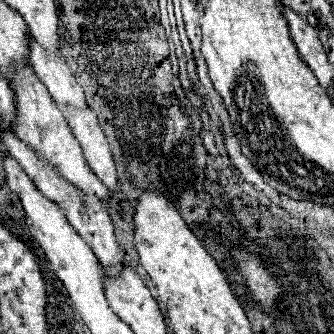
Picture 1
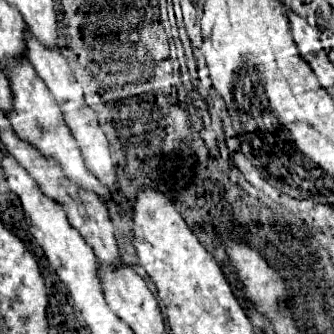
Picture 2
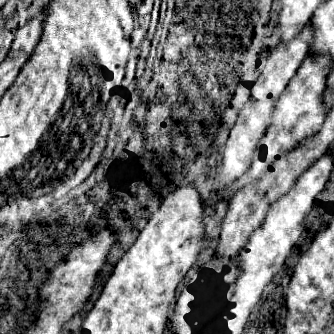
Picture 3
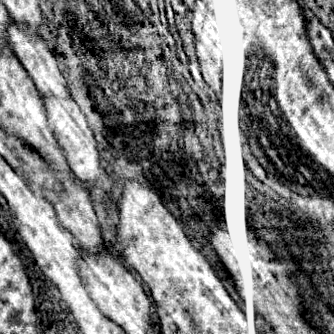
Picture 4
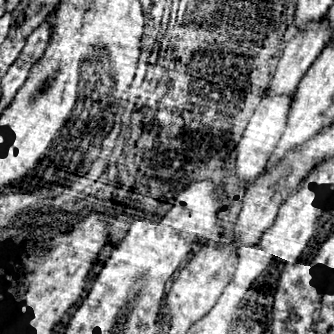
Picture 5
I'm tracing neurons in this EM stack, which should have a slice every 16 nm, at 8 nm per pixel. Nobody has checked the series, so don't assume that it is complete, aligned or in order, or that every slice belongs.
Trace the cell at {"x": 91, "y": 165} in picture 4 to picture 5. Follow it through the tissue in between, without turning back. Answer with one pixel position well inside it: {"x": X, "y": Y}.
{"x": 258, "y": 142}

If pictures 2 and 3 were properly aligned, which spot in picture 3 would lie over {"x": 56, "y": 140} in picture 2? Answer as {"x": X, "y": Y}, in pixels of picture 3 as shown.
{"x": 277, "y": 140}

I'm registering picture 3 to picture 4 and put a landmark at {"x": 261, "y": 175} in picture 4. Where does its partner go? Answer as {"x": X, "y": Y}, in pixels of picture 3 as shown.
{"x": 79, "y": 176}

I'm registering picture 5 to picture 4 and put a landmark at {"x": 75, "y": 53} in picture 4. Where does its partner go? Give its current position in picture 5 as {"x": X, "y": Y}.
{"x": 260, "y": 55}

